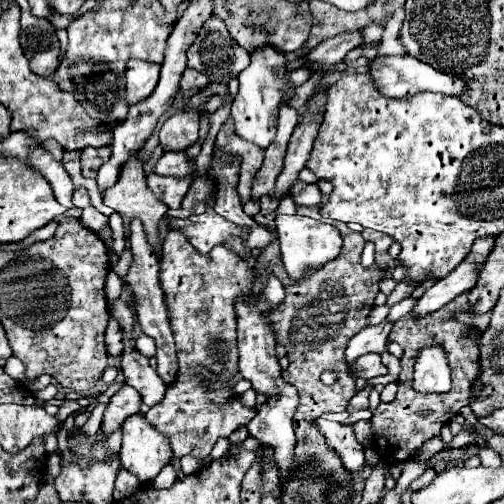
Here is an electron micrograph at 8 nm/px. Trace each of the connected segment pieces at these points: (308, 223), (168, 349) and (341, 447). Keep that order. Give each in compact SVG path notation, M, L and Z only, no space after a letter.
M278 214L276 216L276 234L280 240L280 248L282 248L282 264L292 278L302 278L302 276L306 276L306 272L310 268L320 268L322 264L334 260L342 248L342 236L336 226L318 222L308 216Z
M132 218L132 222L128 226L130 226L128 244L132 248L132 266L130 266L128 274L122 278L122 282L132 288L134 310L136 310L138 322L142 326L142 332L156 340L156 348L158 348L158 352L156 352L156 360L158 360L156 372L160 374L160 378L166 384L170 384L176 376L176 350L174 350L174 344L172 344L172 330L168 328L168 314L164 312L164 292L162 292L160 280L158 280L160 260L158 260L154 248L150 246L150 242L146 240L146 232L144 232L140 218Z
M318 418L316 426L322 432L322 436L326 438L330 450L334 450L340 456L346 470L356 472L356 470L364 468L364 464L366 464L364 462L364 448L358 444L352 426L330 422L324 418Z

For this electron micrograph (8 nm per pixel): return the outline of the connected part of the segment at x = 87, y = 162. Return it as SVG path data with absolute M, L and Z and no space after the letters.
M110 146L108 148L84 148L82 150L82 174L86 178L94 178L100 164L106 162L110 156Z

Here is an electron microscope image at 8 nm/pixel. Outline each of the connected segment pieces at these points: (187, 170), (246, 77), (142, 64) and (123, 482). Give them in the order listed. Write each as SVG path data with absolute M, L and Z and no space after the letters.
M164 152L156 162L154 172L160 176L194 176L194 168L184 152Z
M264 44L260 48L250 50L250 66L238 76L240 90L232 104L232 118L236 122L236 134L248 142L260 144L262 148L268 148L276 136L276 124L278 124L278 108L284 102L290 102L294 96L294 88L286 80L286 54L272 44Z
M130 60L126 68L126 100L130 104L138 104L140 100L148 98L160 74L160 66L146 62L146 60Z
M126 468L118 470L118 478L116 478L116 488L114 488L114 498L126 498L132 496L132 492L136 492L136 488L140 486L140 480L136 480L136 476L132 476L132 472L128 472Z

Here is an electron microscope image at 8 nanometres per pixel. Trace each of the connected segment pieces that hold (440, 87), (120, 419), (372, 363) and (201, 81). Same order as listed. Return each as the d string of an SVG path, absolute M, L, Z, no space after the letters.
M378 56L370 68L370 78L374 82L374 86L384 94L384 96L390 96L390 98L408 98L408 96L414 96L416 92L442 92L442 94L450 94L450 96L460 96L464 94L464 80L460 78L454 78L450 74L444 74L424 62L420 62L418 58L414 56Z
M122 386L112 398L108 408L104 410L104 420L102 420L102 434L110 436L114 430L118 430L128 416L134 416L140 412L142 400L140 394L132 386Z
M364 354L360 356L358 360L354 360L352 364L348 364L348 372L354 376L354 378L364 378L364 380L370 380L370 378L376 378L376 376L382 376L388 372L388 368L382 364L380 360L380 354Z
M186 68L184 76L182 76L182 84L180 84L180 90L200 90L204 86L208 86L208 76L200 74L198 70L192 70L192 68Z

